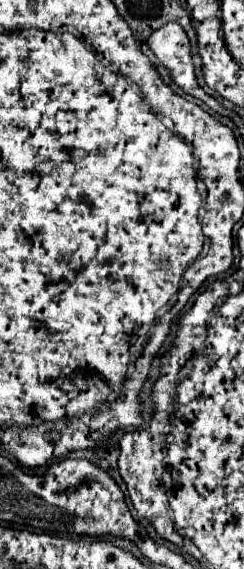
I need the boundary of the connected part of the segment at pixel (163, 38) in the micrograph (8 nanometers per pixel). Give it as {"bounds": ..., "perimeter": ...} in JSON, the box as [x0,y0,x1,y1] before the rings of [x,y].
{"bounds":[147,22,215,106],"perimeter":[[[171,22],[167,26],[161,26],[159,30],[155,30],[155,34],[149,36],[147,44],[155,52],[155,56],[169,68],[171,78],[187,94],[193,94],[201,98],[205,104],[215,106],[213,98],[197,86],[197,76],[195,76],[193,58],[191,58],[191,44],[185,30],[179,24]]]}

